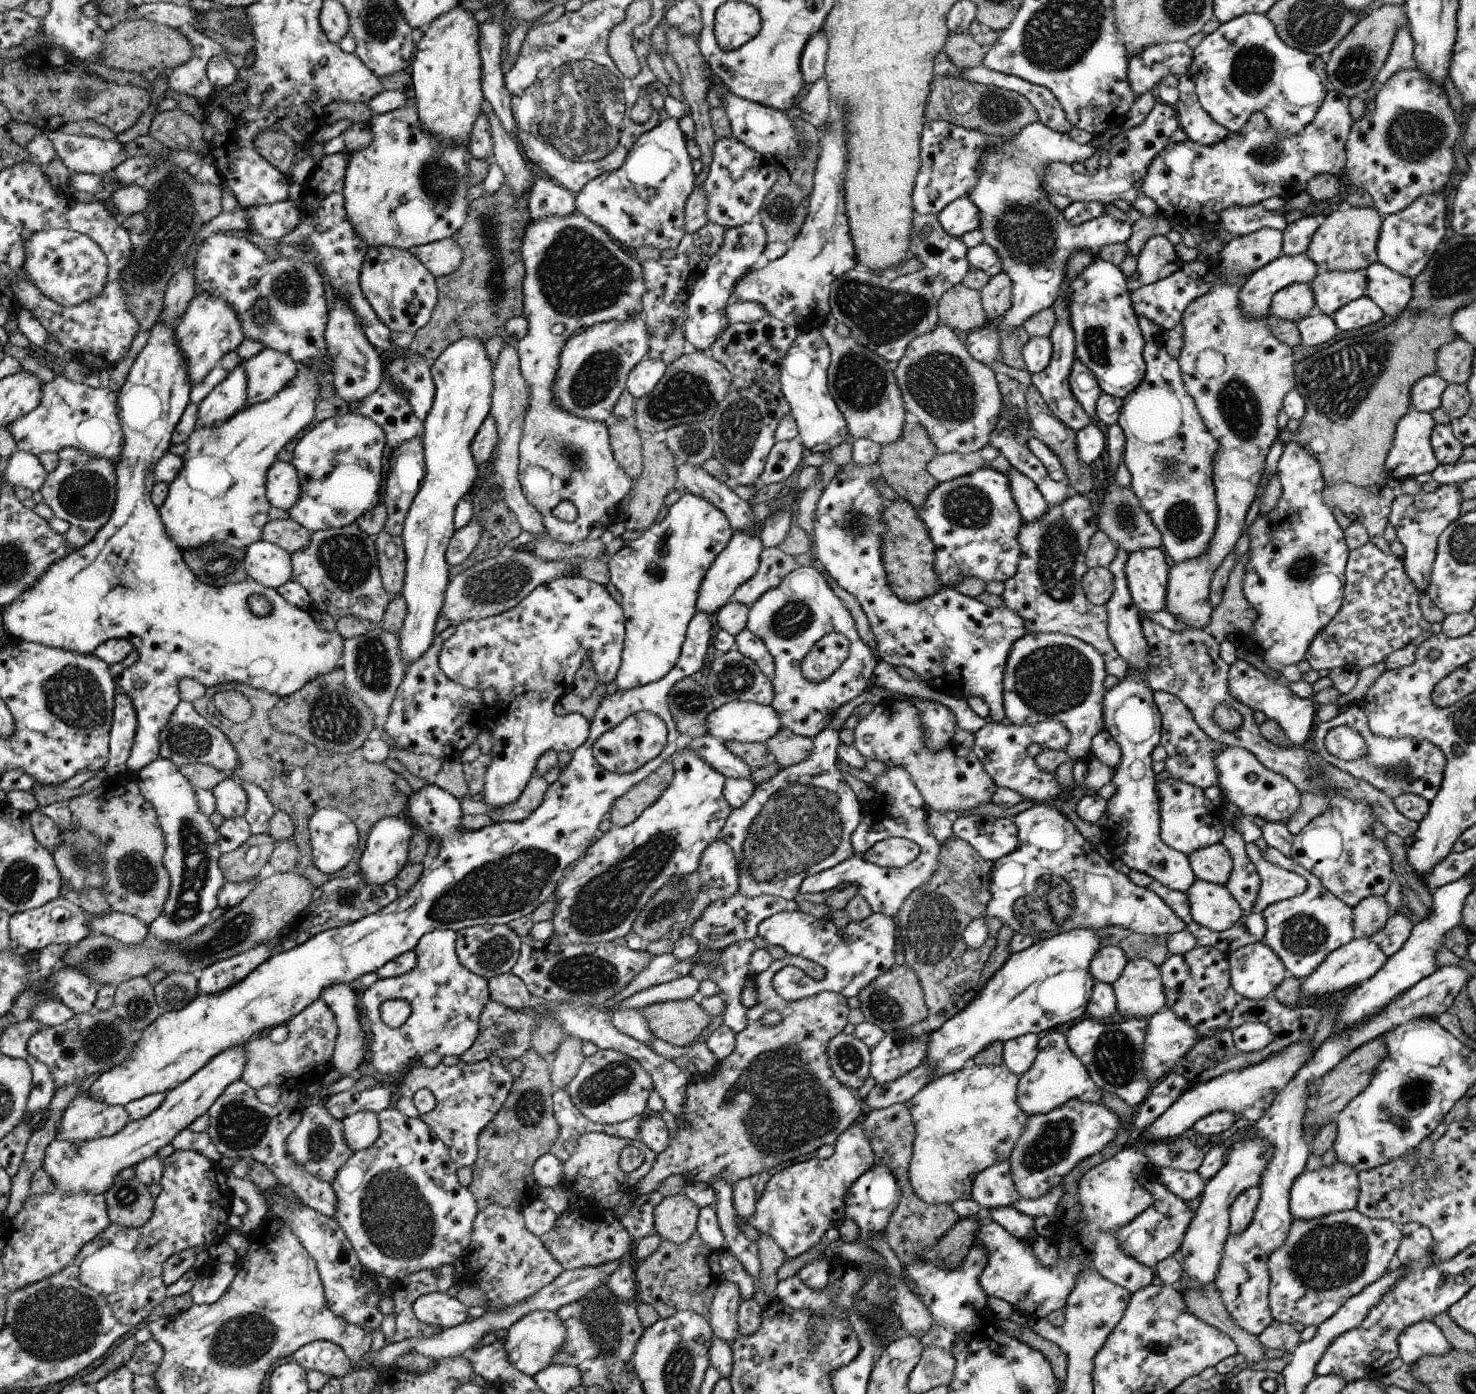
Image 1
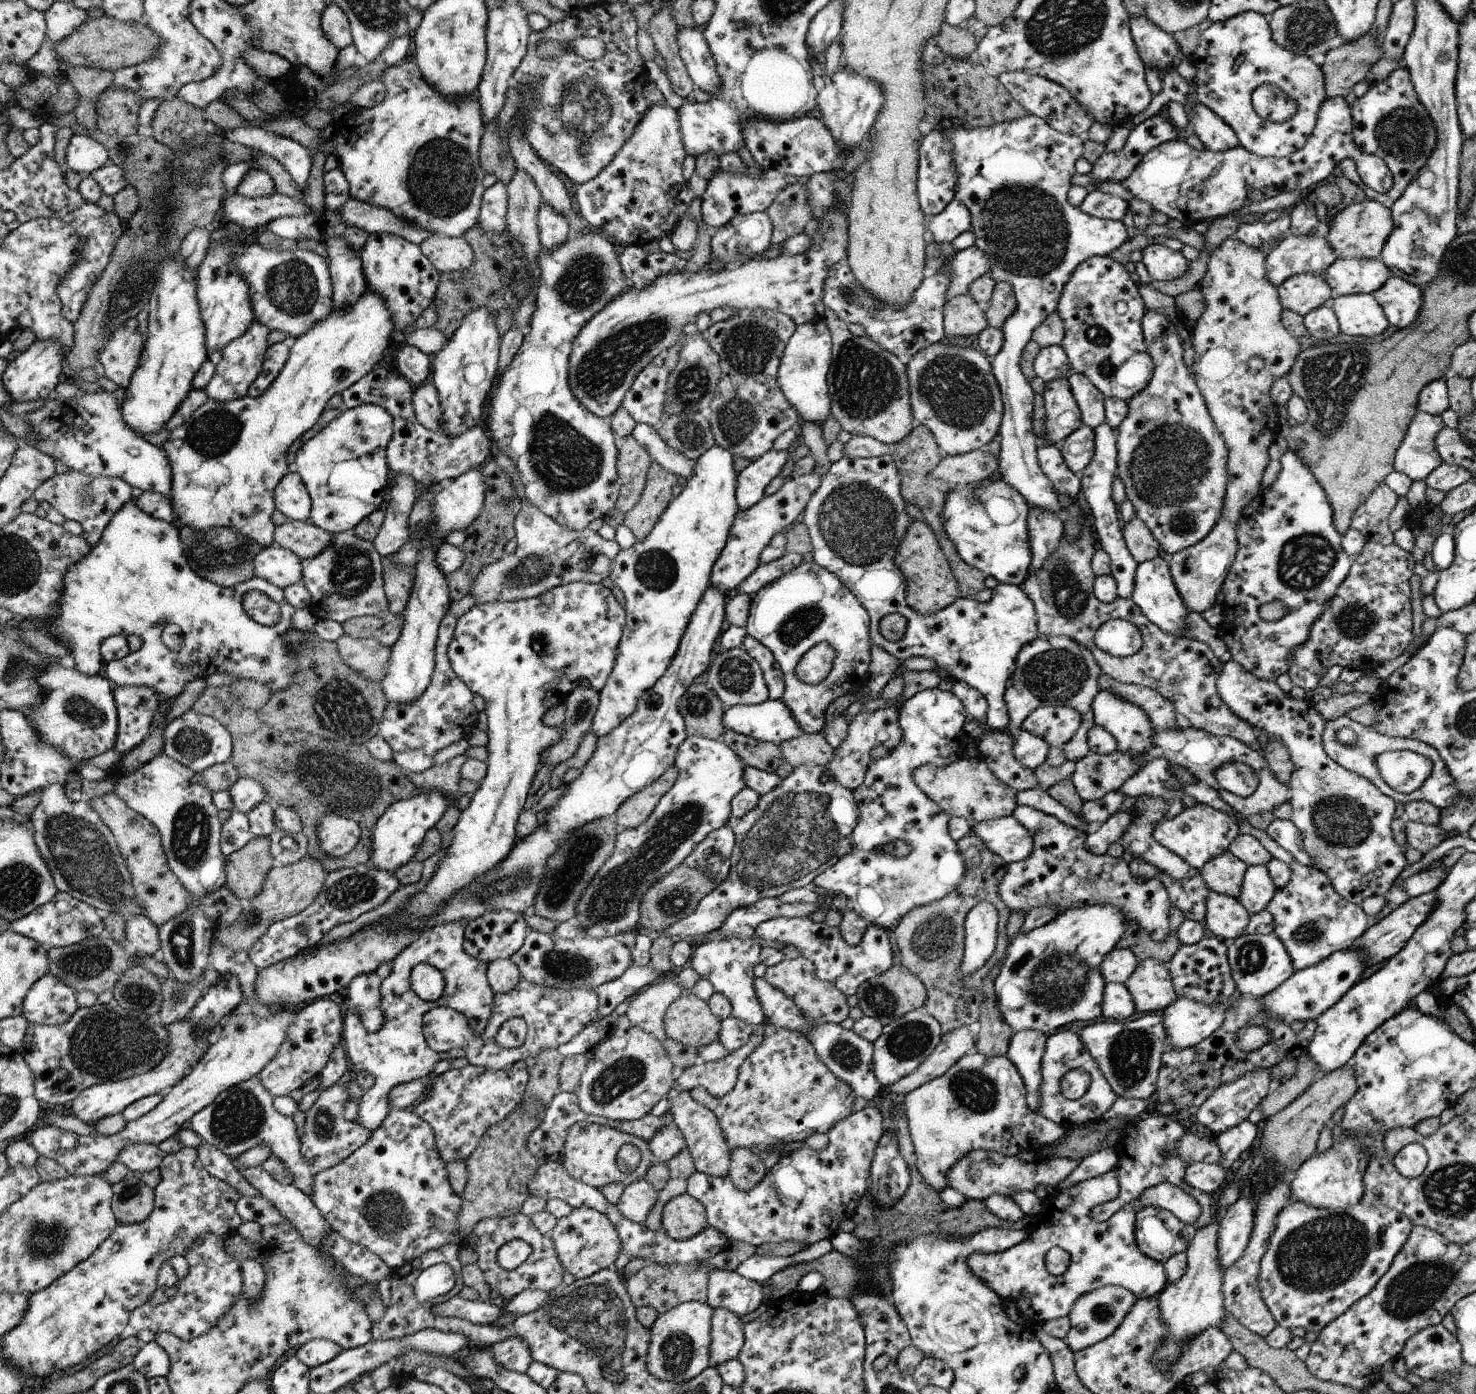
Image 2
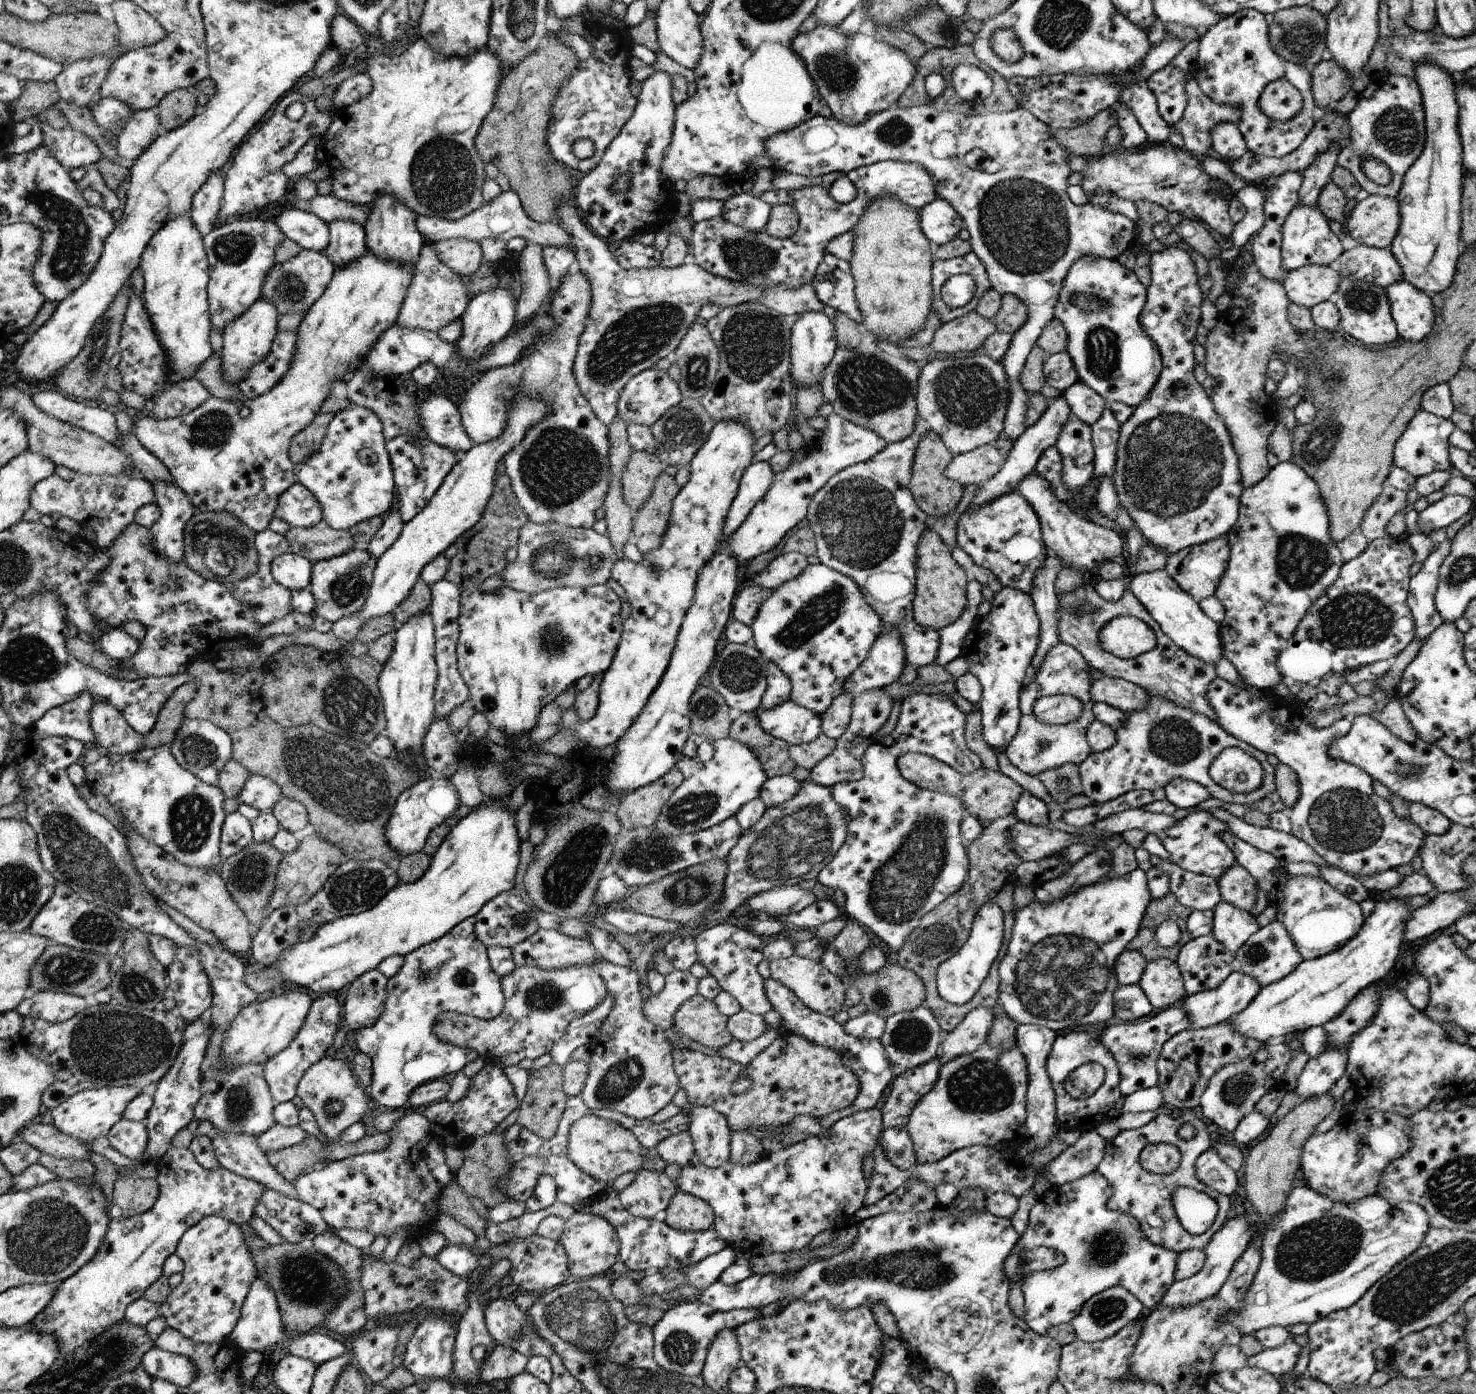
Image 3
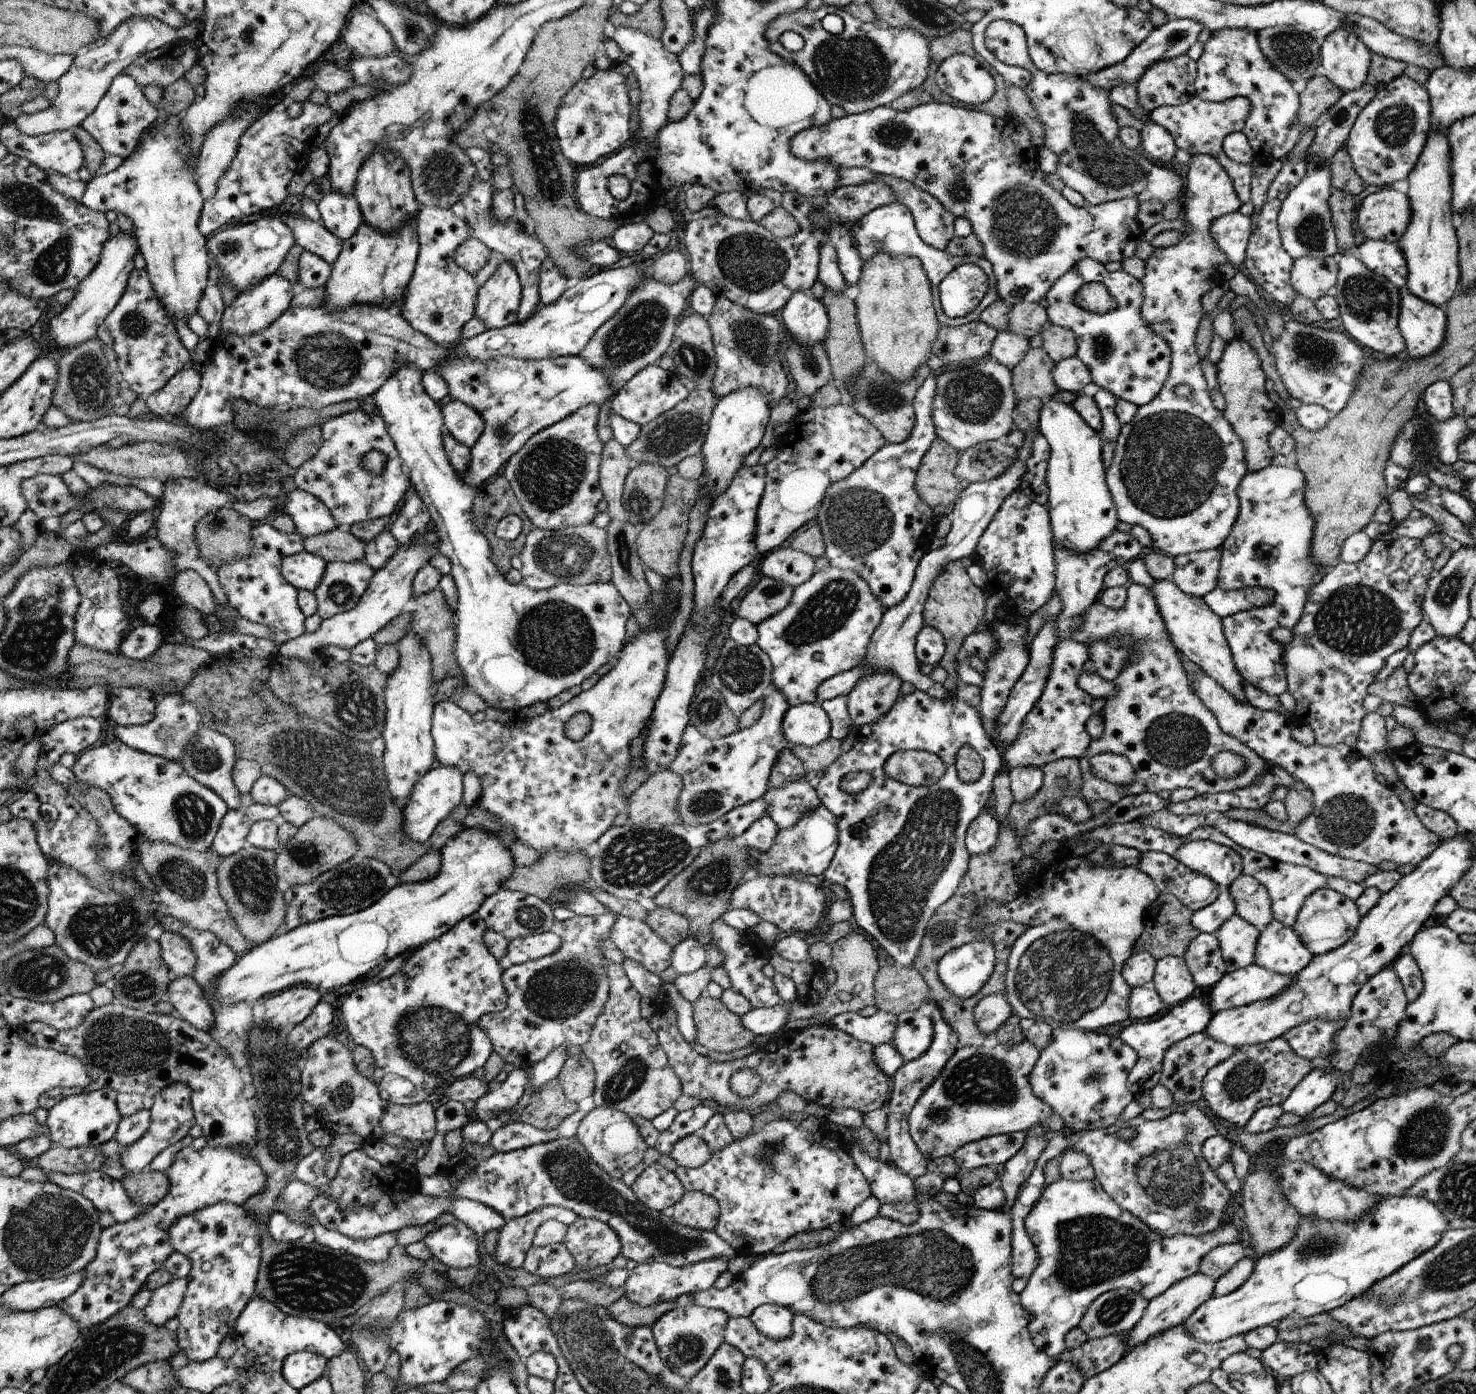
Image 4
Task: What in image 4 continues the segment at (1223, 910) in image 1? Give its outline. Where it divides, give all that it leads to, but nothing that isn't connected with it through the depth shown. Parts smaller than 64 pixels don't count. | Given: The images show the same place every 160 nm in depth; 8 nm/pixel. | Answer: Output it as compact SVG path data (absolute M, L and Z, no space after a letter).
M1238 913L1227 918L1214 933L1217 936L1227 972L1250 966L1260 929L1246 922Z

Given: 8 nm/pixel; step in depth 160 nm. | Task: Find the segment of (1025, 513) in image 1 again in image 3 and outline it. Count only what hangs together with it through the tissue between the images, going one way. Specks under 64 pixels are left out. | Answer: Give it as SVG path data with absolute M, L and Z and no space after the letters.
M1048 555L1043 560L1041 569L1035 572L1033 578L1033 585L1029 593L1033 598L1040 619L1040 642L1034 653L1031 666L1026 671L1026 678L1023 680L1024 687L1035 679L1035 674L1044 655L1060 641L1057 627L1059 604L1055 591L1055 580L1060 566L1061 558L1059 556Z

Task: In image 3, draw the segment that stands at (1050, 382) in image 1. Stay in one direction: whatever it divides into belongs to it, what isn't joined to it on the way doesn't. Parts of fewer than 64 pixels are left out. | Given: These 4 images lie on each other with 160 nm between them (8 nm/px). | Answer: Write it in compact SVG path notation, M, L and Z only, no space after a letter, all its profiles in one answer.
M1062 393L1054 400L1049 400L1049 405L1042 413L1040 420L1029 426L1022 434L1021 437L1013 444L1013 447L1007 455L1004 466L985 483L981 483L980 490L974 497L972 505L983 505L990 502L993 498L1006 493L1012 492L1017 488L1020 479L1023 479L1028 473L1035 470L1036 463L1040 460L1042 453L1050 447L1054 447L1057 438L1060 436L1062 427L1072 418L1074 414L1068 401L1063 397Z

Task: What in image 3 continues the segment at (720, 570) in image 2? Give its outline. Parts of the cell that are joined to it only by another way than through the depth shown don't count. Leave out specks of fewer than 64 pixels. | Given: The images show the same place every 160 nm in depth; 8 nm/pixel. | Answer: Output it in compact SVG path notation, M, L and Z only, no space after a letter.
M832 413L827 419L828 425L822 430L822 440L816 446L804 446L801 452L807 452L807 458L800 462L791 462L787 470L780 472L773 479L773 484L766 494L766 500L754 508L754 516L742 523L742 528L731 534L727 550L735 558L738 565L757 558L773 548L778 547L782 538L792 530L798 522L807 518L809 504L814 494L830 480L833 474L856 463L872 459L880 451L884 451L888 443L870 429L855 425L853 422Z

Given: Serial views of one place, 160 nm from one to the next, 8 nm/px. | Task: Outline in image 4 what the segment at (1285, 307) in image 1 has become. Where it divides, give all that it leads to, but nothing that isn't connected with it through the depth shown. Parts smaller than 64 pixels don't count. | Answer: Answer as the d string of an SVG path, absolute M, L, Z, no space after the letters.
M1302 257L1296 259L1292 265L1290 286L1298 295L1316 302L1324 295L1333 292L1338 273L1337 257L1325 259Z

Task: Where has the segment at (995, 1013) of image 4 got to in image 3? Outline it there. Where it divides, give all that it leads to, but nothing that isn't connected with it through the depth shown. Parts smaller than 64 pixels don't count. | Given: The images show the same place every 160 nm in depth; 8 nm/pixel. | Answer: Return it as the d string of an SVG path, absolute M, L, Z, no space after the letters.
M982 1006L970 1011L953 1031L947 1032L938 1050L937 1059L943 1065L957 1057L978 1050L987 1042L987 1036L995 1019L993 1006Z

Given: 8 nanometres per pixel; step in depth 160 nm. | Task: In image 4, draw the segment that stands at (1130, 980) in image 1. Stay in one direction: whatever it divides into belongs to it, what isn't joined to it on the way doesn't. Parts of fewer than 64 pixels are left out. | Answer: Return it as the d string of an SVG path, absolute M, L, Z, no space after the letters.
M1165 956L1156 961L1151 984L1165 1006L1176 1006L1198 993L1183 957Z

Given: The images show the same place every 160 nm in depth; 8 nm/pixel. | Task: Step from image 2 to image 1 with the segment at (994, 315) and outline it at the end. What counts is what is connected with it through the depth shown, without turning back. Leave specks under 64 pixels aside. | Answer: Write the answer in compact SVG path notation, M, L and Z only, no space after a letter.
M1004 271L990 277L981 288L981 303L986 311L989 324L999 321L1012 306L1013 282Z

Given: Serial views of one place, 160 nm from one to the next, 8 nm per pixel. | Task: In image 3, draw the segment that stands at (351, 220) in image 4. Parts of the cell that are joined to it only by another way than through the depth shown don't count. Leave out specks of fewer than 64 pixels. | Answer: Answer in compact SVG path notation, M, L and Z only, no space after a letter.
M334 221L329 224L329 246L324 253L341 269L365 254L365 229L352 221Z

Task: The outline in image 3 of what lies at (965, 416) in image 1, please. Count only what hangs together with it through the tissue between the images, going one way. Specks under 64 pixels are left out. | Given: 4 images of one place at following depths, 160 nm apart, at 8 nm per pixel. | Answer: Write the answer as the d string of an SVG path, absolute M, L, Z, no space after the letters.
M988 355L929 357L928 362L920 367L915 399L918 415L930 424L930 430L938 433L954 456L988 443L994 444L1004 436L1009 401L1007 378L1002 363Z

